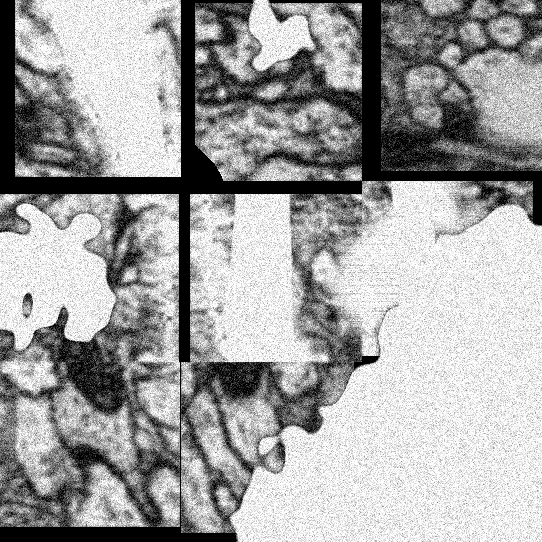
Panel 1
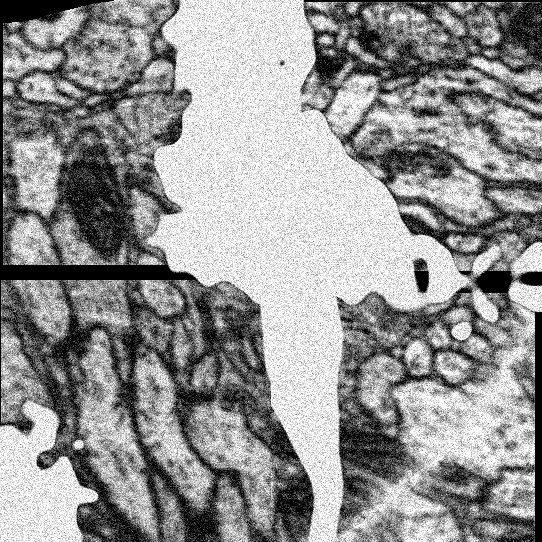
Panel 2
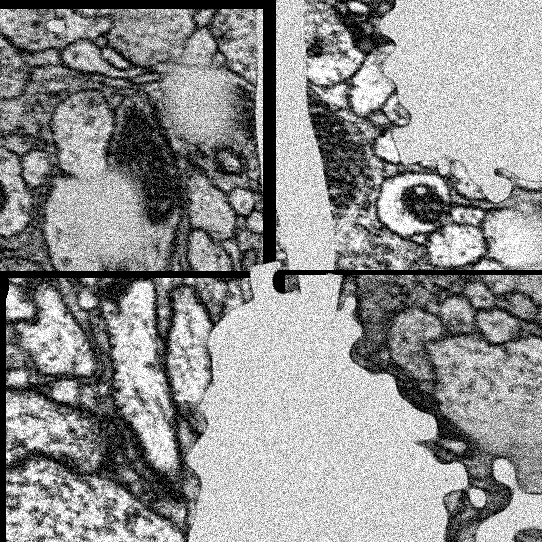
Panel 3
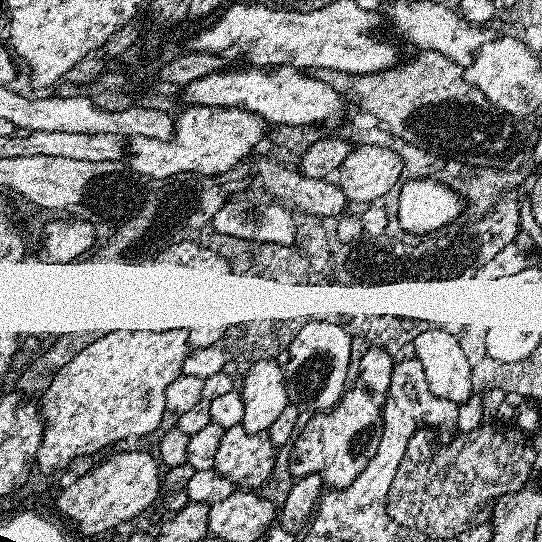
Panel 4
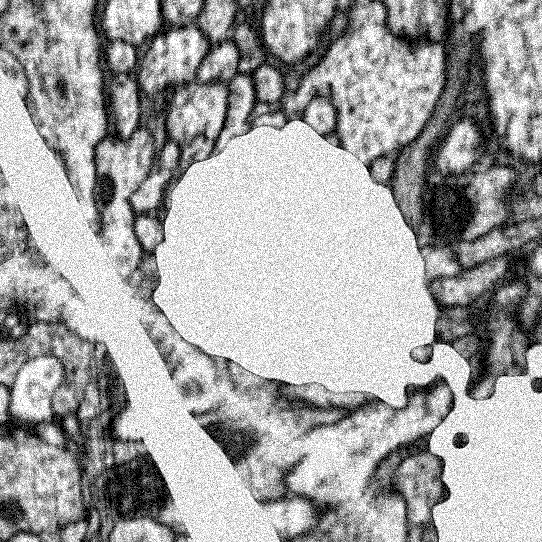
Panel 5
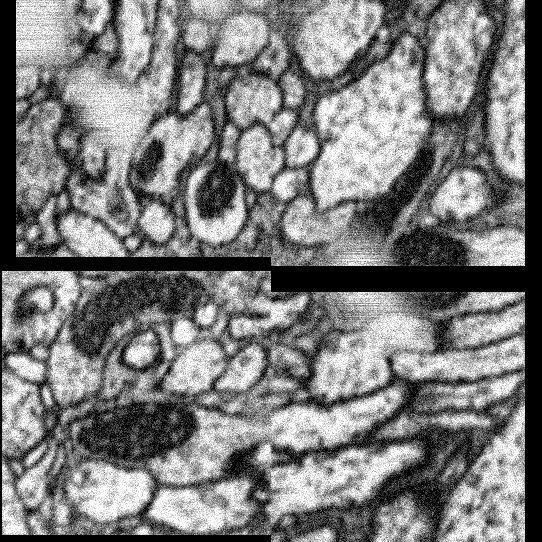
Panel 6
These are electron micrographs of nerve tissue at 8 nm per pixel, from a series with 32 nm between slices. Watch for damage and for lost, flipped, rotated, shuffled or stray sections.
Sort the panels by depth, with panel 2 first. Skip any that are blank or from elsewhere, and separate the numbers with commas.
2, 3, 6, 1, 4, 5

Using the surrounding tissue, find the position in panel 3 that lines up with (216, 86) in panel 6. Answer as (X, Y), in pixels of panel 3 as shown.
(523, 201)

